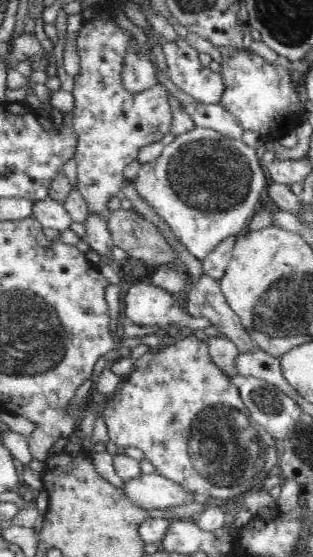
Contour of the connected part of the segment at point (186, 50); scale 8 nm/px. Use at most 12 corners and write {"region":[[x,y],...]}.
{"region":[[183,40],[163,42],[166,76],[195,101],[217,105],[225,85]]}

